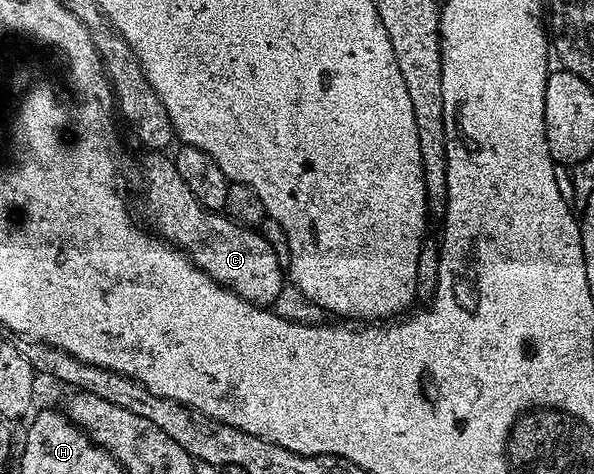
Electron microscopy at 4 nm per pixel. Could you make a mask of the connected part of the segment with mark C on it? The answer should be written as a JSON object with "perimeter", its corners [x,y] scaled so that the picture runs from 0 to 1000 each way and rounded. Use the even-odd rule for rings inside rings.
{"perimeter":[[[271,319],[253,321],[249,329],[244,340],[244,441],[258,464],[256,481],[286,517],[313,534],[340,572],[355,580],[359,593],[392,610],[396,622],[426,643],[458,646],[483,584],[453,506],[431,481],[387,466],[377,447],[345,441],[342,428],[322,411],[322,395],[308,386],[308,369],[301,369],[290,329]]]}

